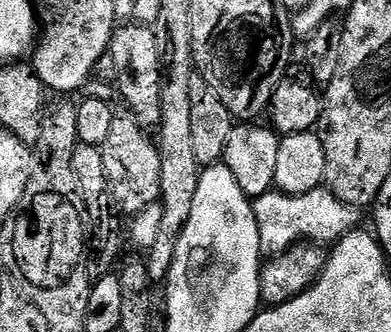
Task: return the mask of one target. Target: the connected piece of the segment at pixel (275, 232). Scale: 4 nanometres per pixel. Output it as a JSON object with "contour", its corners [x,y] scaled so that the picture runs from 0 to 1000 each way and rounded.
{"contour":[[[821,569],[780,587],[729,587],[726,578],[693,572],[683,587],[662,590],[645,627],[660,672],[665,750],[678,771],[724,768],[749,744],[795,726],[808,738],[857,735],[893,696],[913,693],[923,639],[890,623],[847,578]]]}

